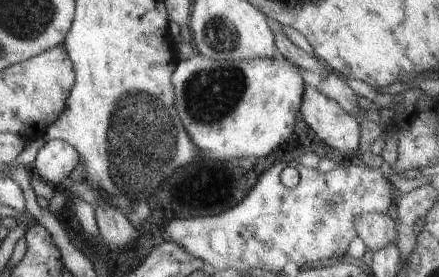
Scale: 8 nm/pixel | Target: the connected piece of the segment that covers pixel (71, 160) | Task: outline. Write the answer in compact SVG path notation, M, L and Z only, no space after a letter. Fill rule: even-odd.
M59 139L50 140L38 150L34 165L36 174L46 183L60 188L62 181L78 167L79 154L72 145Z

